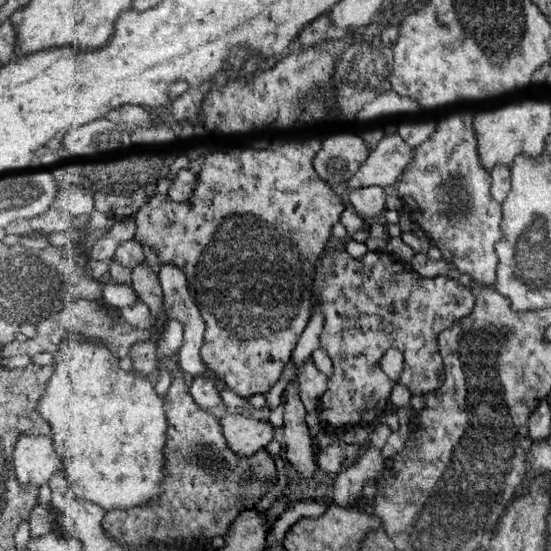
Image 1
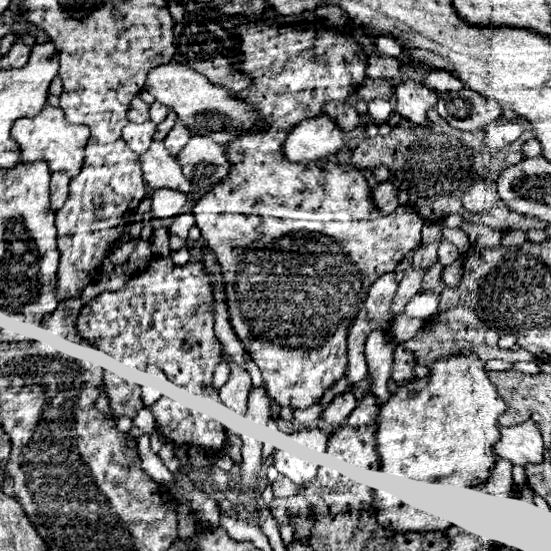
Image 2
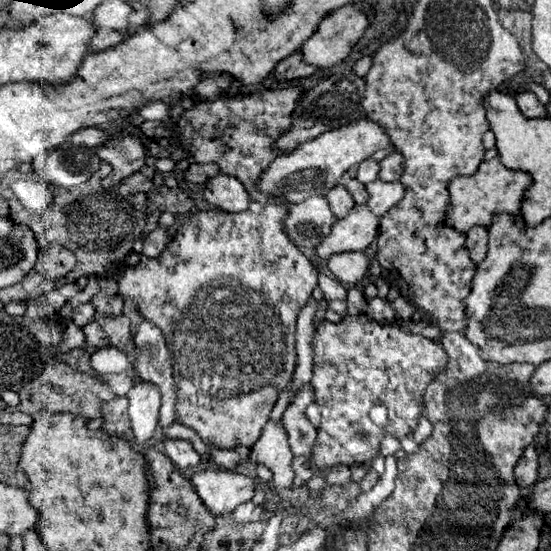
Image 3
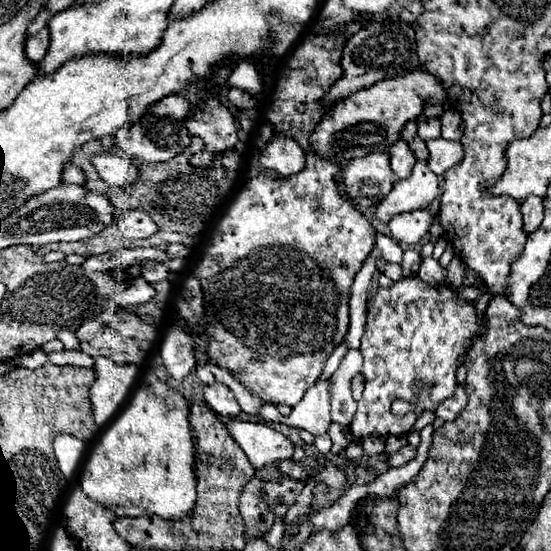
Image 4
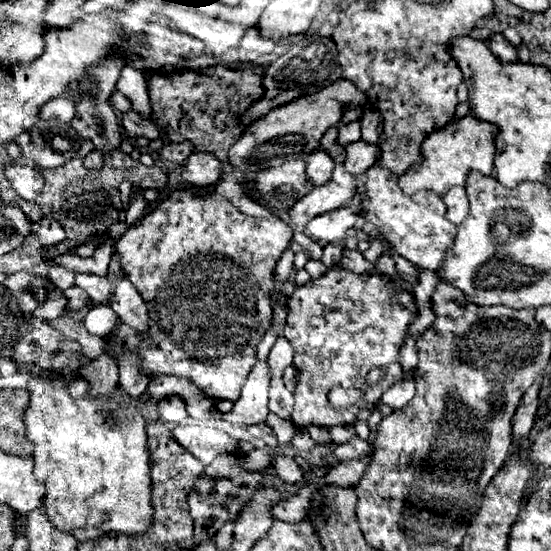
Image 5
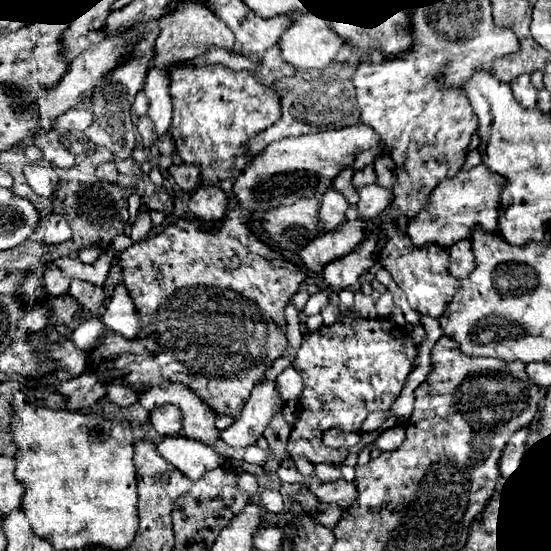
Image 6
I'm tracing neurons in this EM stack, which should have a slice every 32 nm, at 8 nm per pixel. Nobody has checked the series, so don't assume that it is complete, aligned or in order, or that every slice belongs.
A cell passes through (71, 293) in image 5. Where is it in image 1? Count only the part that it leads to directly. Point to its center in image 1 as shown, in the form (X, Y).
(119, 274)

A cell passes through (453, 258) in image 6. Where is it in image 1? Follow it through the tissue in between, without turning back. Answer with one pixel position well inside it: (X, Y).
(502, 176)

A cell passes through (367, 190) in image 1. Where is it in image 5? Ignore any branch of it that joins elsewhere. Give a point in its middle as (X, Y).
(328, 228)

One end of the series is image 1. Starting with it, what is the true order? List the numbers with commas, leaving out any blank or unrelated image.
1, 2, 3, 4, 5, 6

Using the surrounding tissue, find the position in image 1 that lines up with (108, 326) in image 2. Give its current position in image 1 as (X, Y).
(437, 306)

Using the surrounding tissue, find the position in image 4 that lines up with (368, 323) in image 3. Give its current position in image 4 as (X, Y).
(419, 286)

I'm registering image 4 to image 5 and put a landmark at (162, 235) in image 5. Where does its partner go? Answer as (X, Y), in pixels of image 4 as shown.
(232, 226)

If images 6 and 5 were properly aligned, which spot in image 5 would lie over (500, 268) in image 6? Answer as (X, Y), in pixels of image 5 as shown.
(496, 213)

